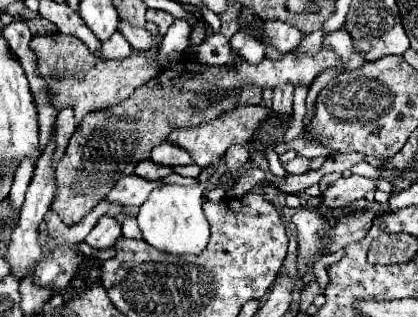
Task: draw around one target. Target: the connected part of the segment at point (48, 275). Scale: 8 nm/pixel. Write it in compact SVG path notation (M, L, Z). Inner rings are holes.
M100 202L93 210L87 214L83 218L83 224L76 224L76 226L66 226L62 220L60 220L60 216L54 212L54 210L50 210L48 214L46 214L46 218L44 218L44 222L48 224L48 234L54 238L52 240L52 246L54 246L54 250L52 250L52 254L50 256L46 256L46 258L42 258L38 264L36 264L36 268L34 268L34 272L32 272L32 278L34 278L34 284L36 286L40 286L40 288L46 288L46 290L50 290L50 292L60 292L60 290L64 290L66 286L68 286L68 282L72 280L72 276L74 276L74 272L76 272L76 268L78 268L78 264L84 260L84 256L76 250L76 242L82 242L84 240L84 236L94 228L96 222L100 219L102 214L112 214L112 216L118 216L122 212L122 208L120 206L110 206L110 202Z

